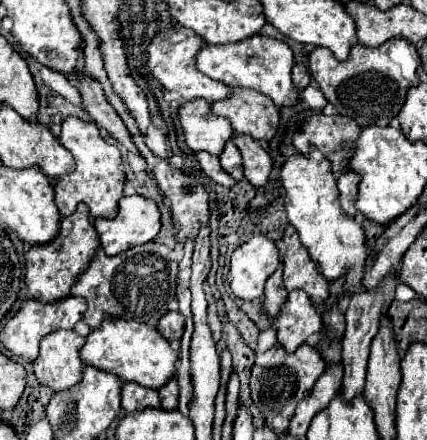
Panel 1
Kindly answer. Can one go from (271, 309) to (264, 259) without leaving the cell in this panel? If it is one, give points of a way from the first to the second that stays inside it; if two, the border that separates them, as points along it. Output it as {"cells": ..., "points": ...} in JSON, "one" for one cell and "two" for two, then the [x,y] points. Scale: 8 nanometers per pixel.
{"cells":"two","points":[[261,301],[264,297],[265,285],[268,281],[268,278],[270,278],[270,276],[274,274],[274,272],[278,269],[278,266],[282,263]]}

